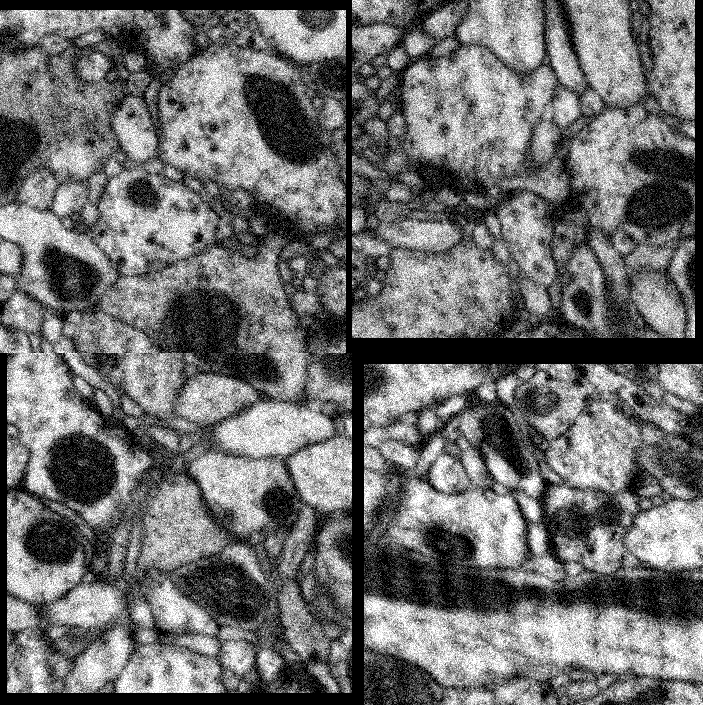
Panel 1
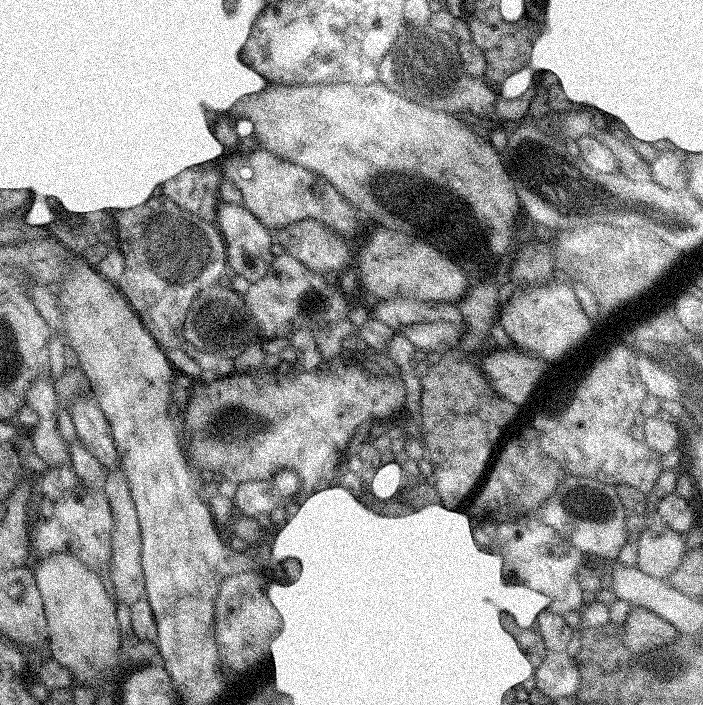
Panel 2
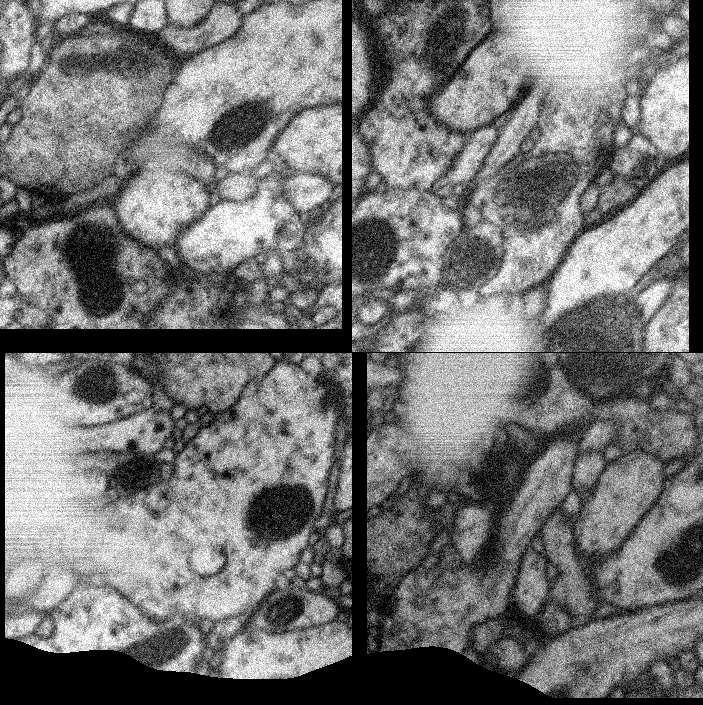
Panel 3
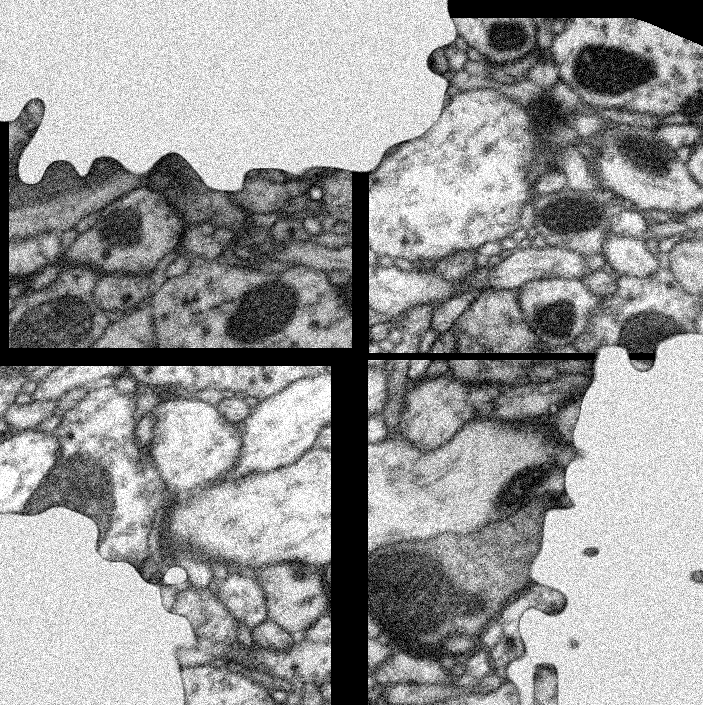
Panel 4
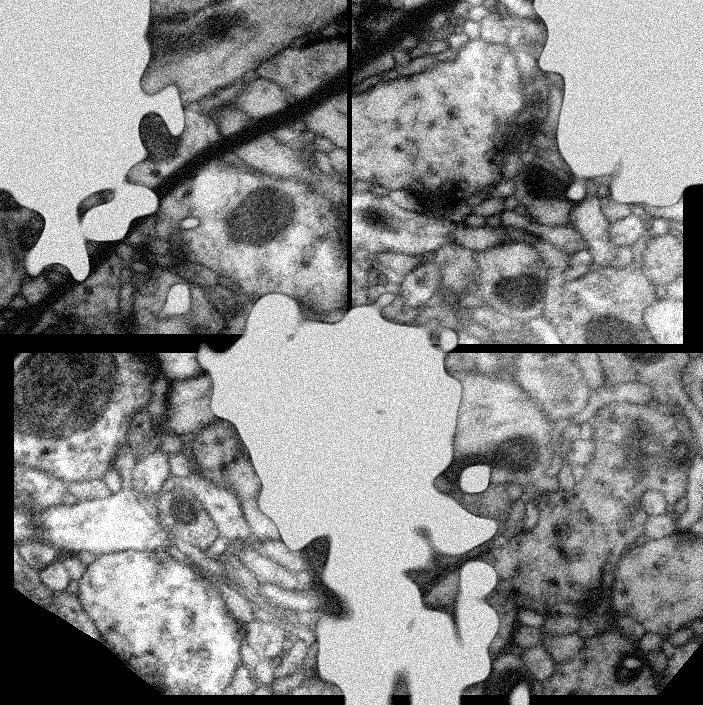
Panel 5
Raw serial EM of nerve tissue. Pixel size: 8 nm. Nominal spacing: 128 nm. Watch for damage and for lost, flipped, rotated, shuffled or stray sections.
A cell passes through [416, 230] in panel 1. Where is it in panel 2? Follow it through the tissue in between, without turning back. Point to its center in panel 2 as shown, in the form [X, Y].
[254, 497]

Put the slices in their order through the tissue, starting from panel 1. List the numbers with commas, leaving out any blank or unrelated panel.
1, 2, 3, 4, 5

